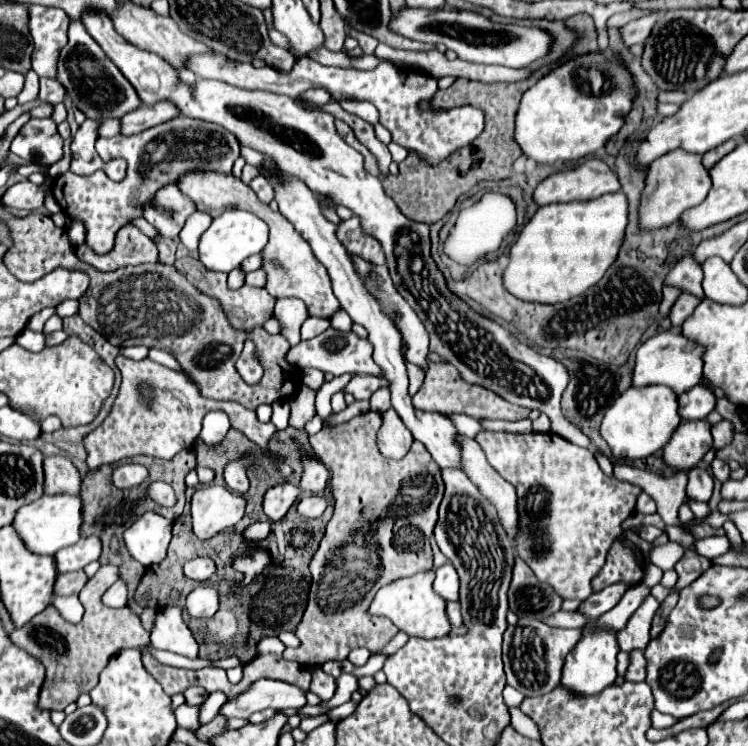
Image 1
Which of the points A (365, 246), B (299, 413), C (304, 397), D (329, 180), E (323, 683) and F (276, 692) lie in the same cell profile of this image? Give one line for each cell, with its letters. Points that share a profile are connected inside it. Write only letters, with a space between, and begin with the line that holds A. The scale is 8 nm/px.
A
B C
D
E
F

